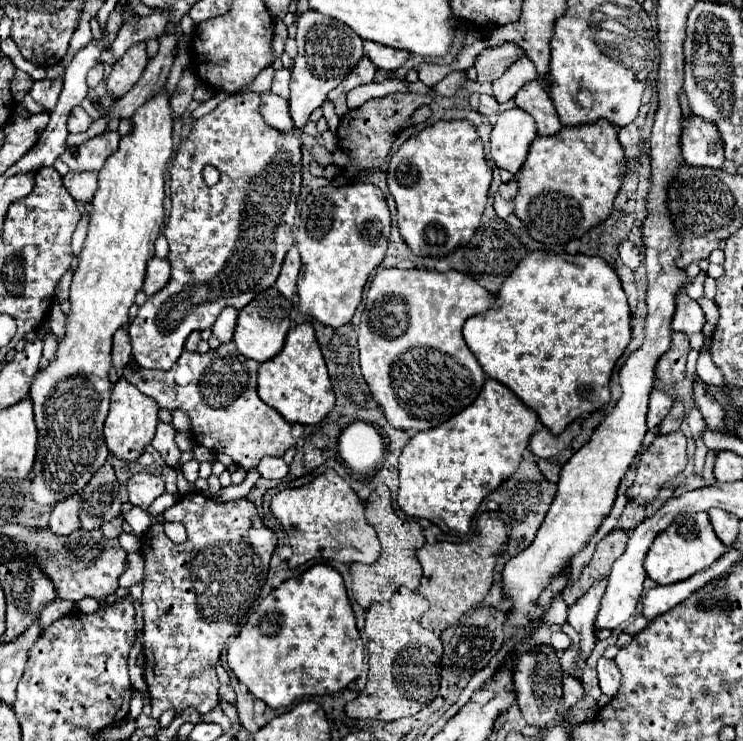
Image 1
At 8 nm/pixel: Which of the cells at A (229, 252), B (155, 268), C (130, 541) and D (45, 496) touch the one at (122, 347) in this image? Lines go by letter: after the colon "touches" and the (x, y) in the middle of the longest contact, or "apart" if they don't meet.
A: touches (130, 345)
B: apart
C: apart
D: touches (111, 355)

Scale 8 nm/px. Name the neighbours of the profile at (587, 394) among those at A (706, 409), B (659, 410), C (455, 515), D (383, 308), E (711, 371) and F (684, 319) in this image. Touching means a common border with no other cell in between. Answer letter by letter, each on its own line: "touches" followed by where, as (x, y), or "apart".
A: apart
B: apart
C: touches (517, 396)
D: touches (466, 342)
E: apart
F: apart

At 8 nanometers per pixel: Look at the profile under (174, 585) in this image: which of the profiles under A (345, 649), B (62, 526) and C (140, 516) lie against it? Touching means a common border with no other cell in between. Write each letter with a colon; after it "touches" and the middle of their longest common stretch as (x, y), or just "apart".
A: touches (244, 624)
B: apart
C: touches (146, 530)

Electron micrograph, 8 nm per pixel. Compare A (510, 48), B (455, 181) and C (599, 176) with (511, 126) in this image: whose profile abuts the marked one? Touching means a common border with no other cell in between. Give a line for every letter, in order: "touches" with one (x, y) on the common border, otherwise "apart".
A: apart
B: touches (490, 161)
C: touches (527, 154)

